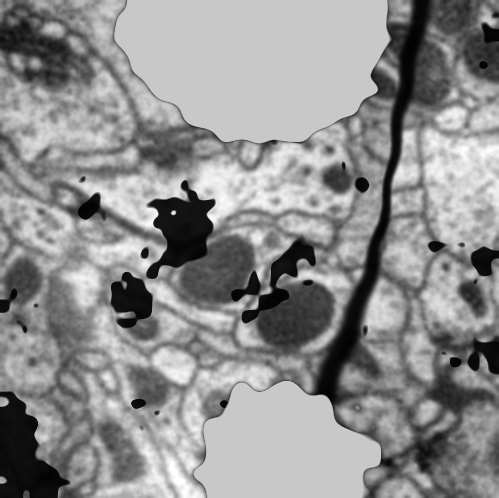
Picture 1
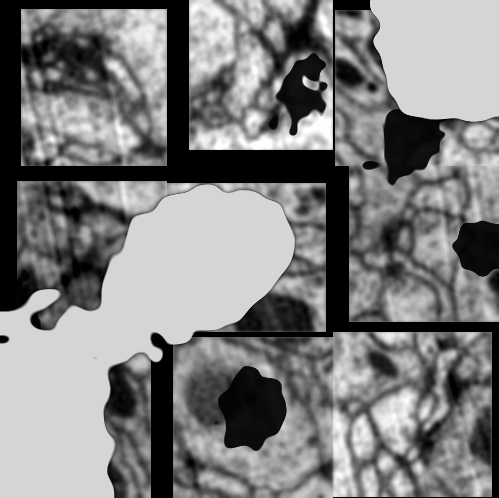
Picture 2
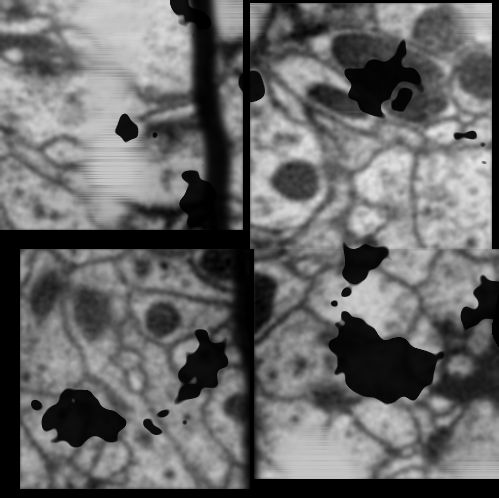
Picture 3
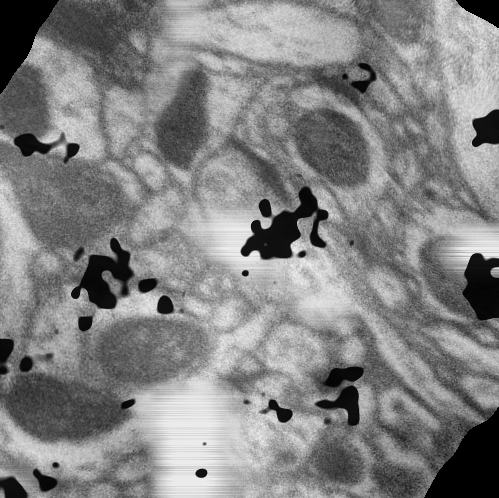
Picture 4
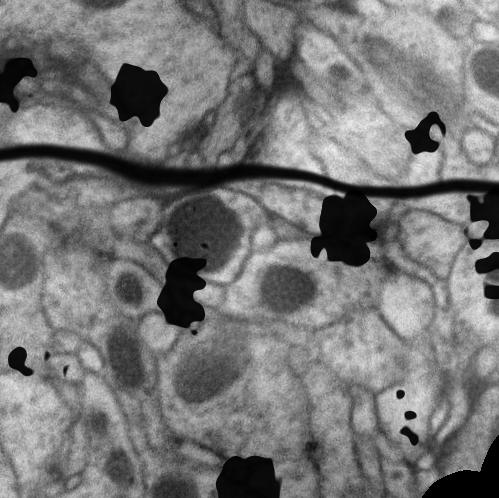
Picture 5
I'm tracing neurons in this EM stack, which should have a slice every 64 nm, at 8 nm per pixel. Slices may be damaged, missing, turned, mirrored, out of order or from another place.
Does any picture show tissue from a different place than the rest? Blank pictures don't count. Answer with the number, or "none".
4

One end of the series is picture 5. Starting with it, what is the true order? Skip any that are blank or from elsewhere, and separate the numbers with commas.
5, 2, 1, 3

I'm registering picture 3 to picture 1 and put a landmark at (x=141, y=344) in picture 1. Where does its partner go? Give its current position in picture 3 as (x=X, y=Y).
(x=167, y=337)

